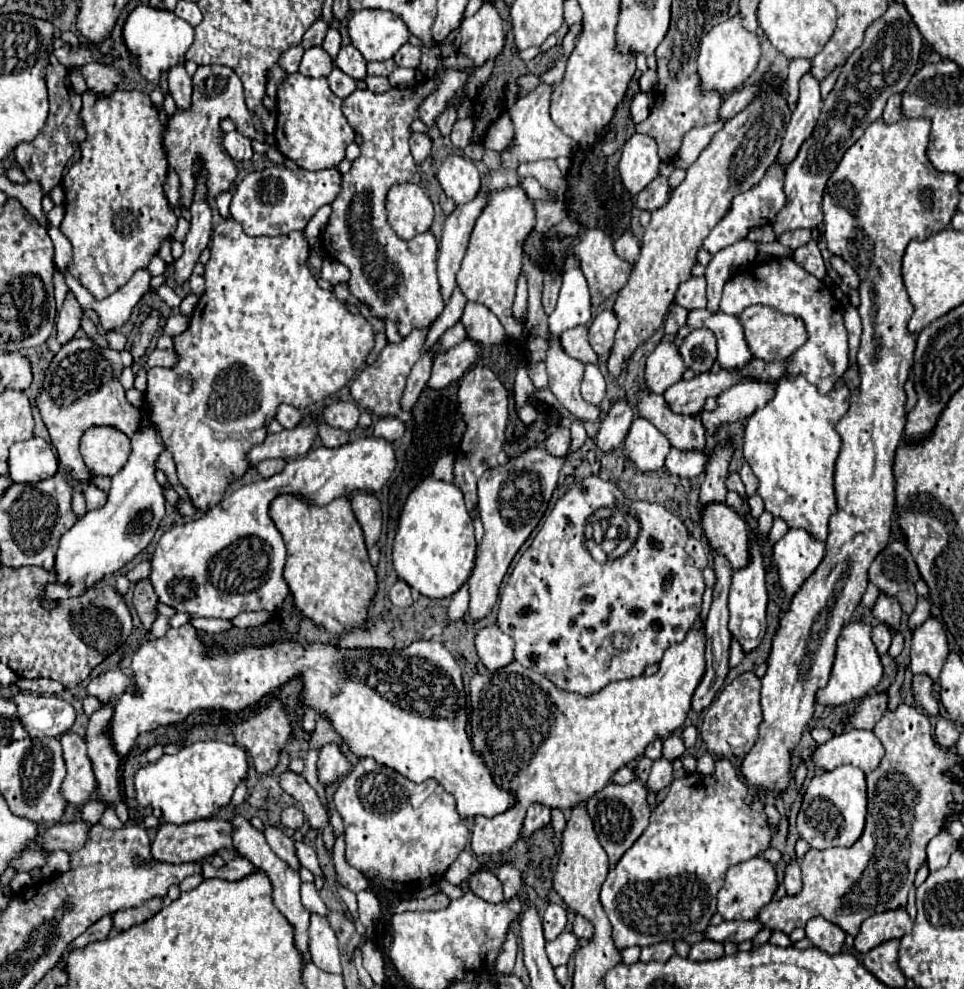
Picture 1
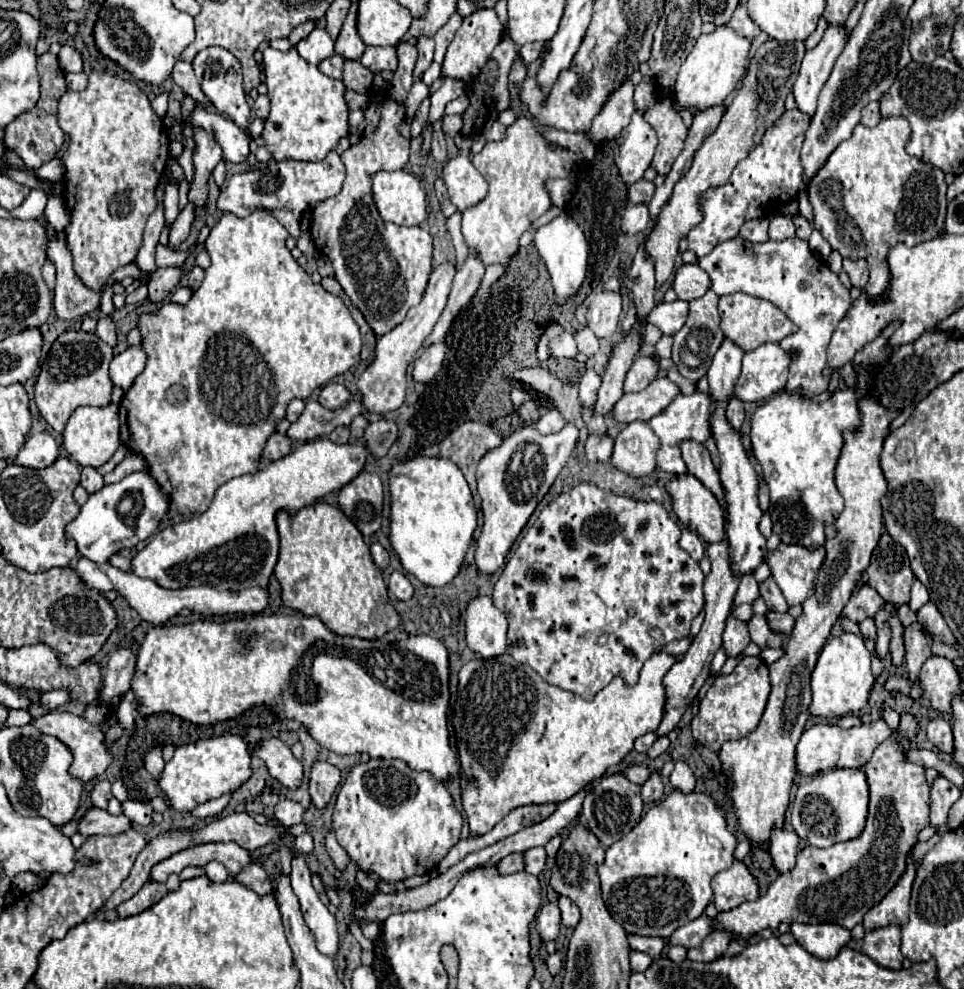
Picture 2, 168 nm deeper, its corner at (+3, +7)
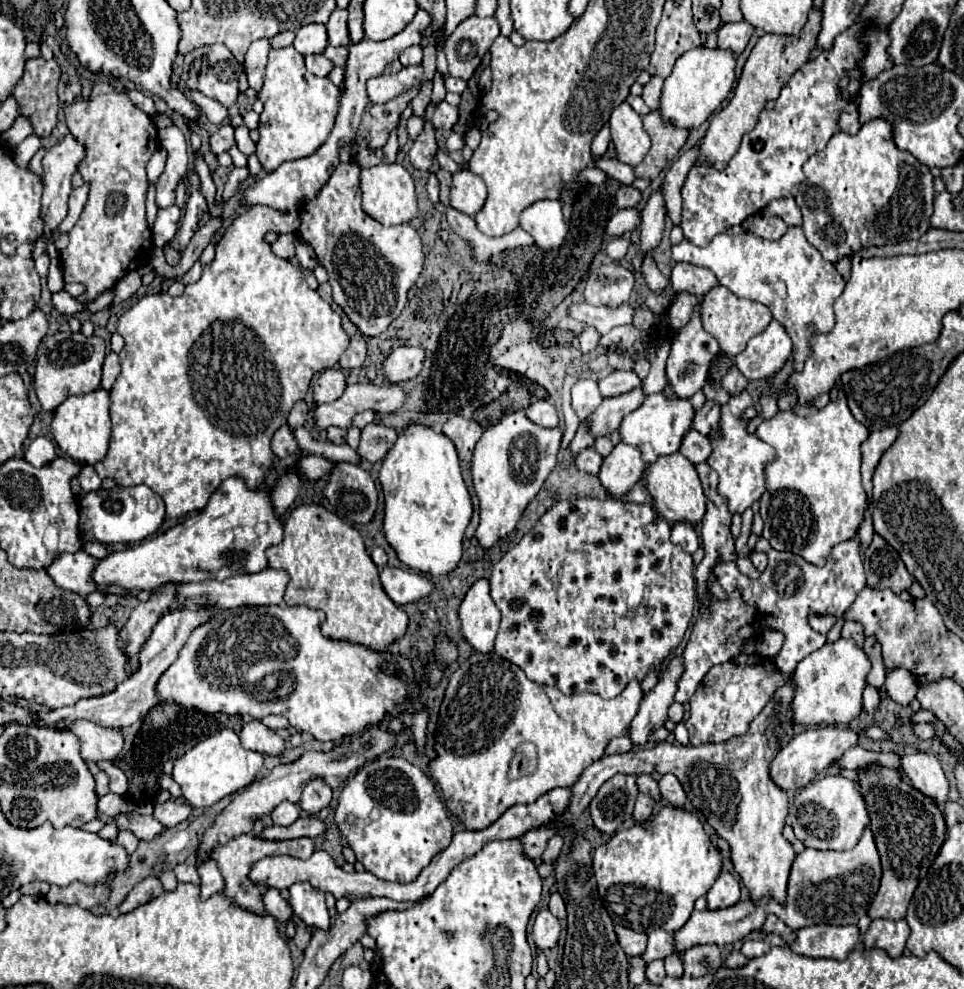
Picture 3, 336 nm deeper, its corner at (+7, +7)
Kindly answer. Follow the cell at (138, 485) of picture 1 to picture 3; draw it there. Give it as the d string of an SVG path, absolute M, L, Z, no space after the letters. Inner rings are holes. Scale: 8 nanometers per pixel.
M115 486L111 490L95 490L87 492L79 502L79 530L83 540L95 540L101 544L127 544L139 542L159 530L165 518L165 504L159 494L155 494L149 486Z

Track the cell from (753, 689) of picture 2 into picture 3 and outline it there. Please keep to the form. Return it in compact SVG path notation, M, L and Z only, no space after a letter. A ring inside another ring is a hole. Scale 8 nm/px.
M739 654L729 662L711 666L689 700L691 718L685 722L685 726L691 734L691 746L725 742L733 736L745 734L751 720L765 708L775 690L783 684L785 676L779 672L775 662L759 654Z

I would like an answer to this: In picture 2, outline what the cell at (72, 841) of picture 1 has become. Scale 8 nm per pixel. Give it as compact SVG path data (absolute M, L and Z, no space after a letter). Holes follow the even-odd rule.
M89 808L87 814L79 820L77 832L83 836L91 836L91 834L119 834L125 832L127 828L131 828L131 820L121 816L111 816L107 810L99 810L99 808Z

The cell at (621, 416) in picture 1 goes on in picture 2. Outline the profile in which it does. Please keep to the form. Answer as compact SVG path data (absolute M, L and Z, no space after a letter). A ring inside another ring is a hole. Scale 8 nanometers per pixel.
M589 434L587 444L585 444L585 452L587 452L589 460L607 462L611 458L611 452L613 452L613 438L609 434L607 436Z

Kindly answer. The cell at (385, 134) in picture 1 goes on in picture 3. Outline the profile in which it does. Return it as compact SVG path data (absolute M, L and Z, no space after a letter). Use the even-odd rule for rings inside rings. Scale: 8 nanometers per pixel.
M355 162L339 164L321 192L303 206L297 236L307 242L329 272L333 302L343 308L363 336L379 336L401 314L407 292L423 268L421 236L409 226L383 226L361 210L359 172Z

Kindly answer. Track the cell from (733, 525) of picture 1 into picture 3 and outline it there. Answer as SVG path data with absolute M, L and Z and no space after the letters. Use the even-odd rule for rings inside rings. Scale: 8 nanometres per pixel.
M673 452L669 456L659 456L653 464L649 464L641 476L643 486L653 498L655 512L661 514L669 522L701 522L705 512L705 494L701 488L701 480L697 476L695 464L691 464L681 452Z

